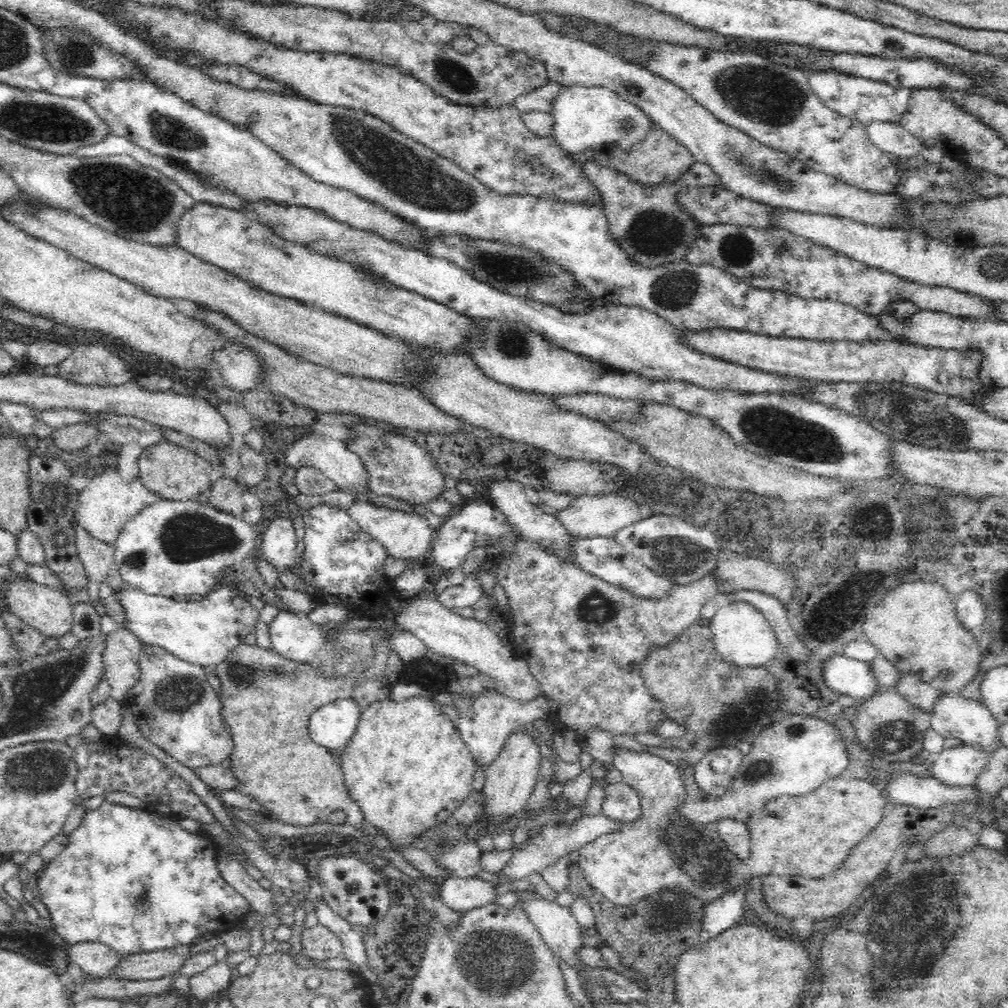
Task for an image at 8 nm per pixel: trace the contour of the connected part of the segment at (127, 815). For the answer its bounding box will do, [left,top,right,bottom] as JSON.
[37,800,251,978]

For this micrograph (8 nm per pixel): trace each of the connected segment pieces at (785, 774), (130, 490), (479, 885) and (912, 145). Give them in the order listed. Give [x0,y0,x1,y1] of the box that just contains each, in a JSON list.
[[677,714,851,830],[76,467,163,544],[436,877,499,913],[865,122,923,158]]

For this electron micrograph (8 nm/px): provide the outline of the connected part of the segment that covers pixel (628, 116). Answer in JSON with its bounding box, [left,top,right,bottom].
[549,86,660,154]

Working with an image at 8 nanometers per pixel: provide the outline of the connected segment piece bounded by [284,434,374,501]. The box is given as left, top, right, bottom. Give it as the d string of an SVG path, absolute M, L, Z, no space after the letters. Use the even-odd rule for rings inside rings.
M318 434L306 435L289 445L284 455L287 466L295 469L312 467L334 481L340 492L348 493L355 499L364 499L364 501L374 498L374 490L369 487L369 472L365 464L361 457L352 452L342 440L332 440L332 438L326 440L324 436L318 436Z

